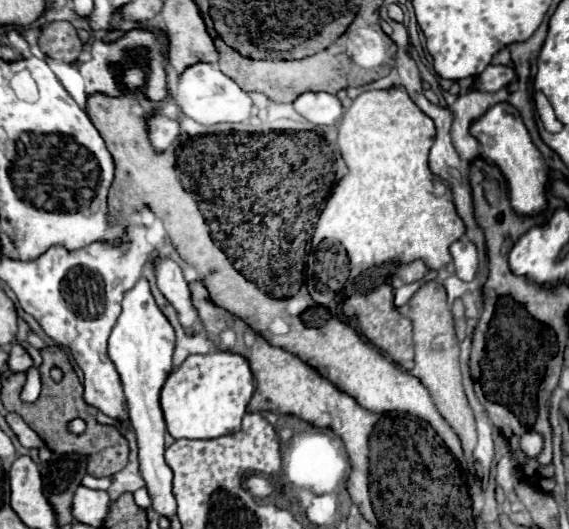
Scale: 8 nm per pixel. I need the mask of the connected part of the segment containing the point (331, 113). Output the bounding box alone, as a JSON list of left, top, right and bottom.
[293,91,343,125]

